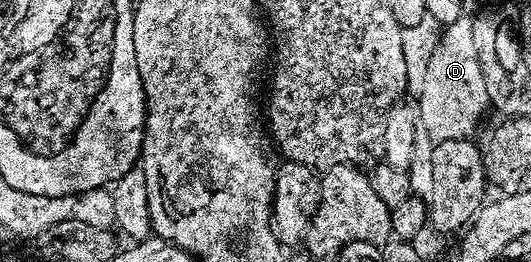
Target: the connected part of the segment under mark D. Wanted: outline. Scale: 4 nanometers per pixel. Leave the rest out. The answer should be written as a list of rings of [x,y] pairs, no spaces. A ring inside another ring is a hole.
[[[460,17],[440,32],[437,47],[427,60],[423,91],[419,96],[419,120],[434,141],[464,139],[472,136],[473,126],[490,106],[483,73],[479,73],[479,57],[475,57],[475,41],[471,38],[473,23]]]

